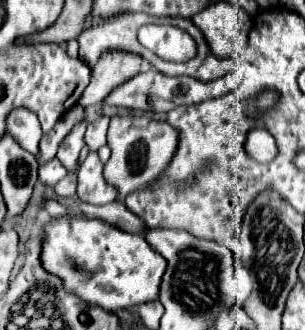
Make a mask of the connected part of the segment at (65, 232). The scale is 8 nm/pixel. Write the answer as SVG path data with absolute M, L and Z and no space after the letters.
M70 214L52 218L44 224L40 262L48 274L62 278L66 292L72 292L86 304L100 306L108 312L156 300L166 268L164 258L148 246L144 236L126 234L98 218Z

